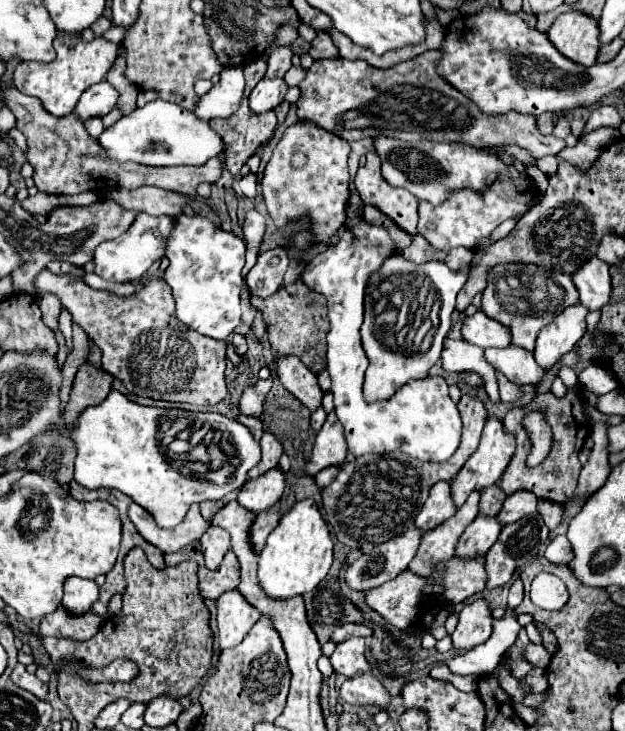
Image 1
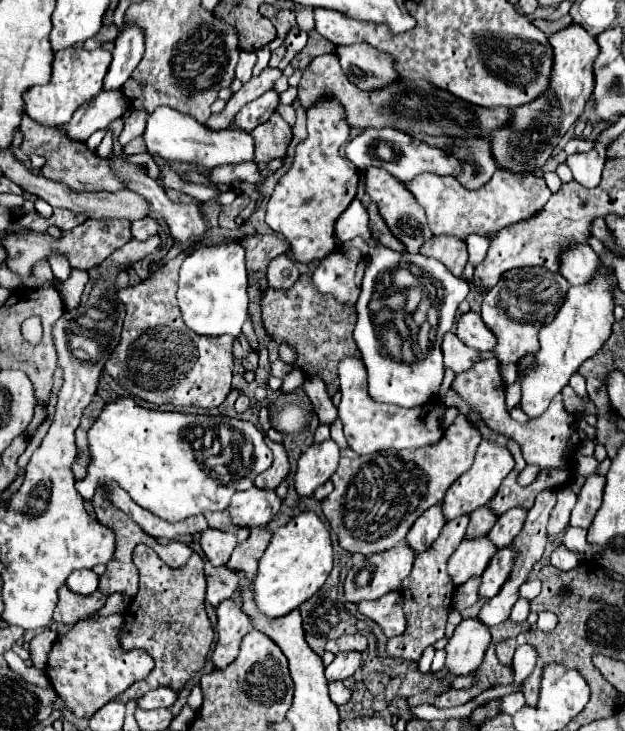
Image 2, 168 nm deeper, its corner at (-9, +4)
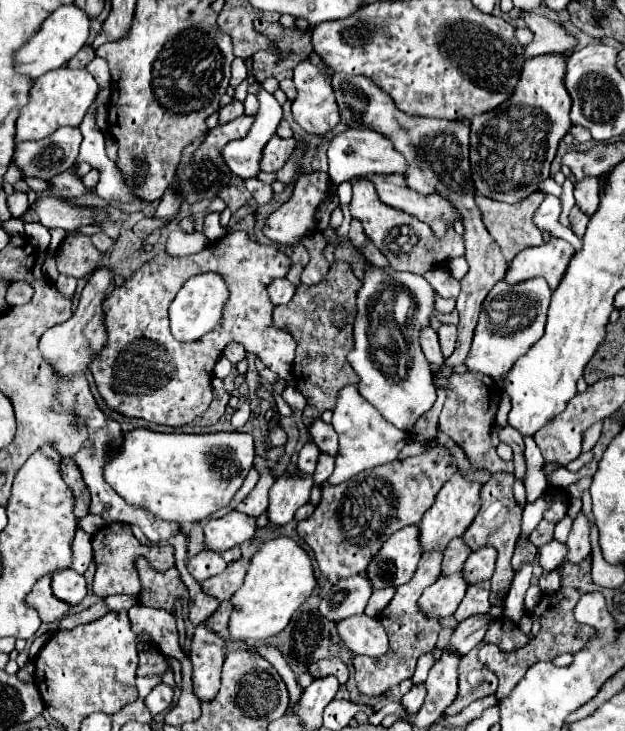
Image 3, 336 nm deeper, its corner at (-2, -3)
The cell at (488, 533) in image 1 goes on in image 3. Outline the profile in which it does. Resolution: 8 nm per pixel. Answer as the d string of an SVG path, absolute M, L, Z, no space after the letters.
M453 573L449 577L441 575L431 587L423 591L423 595L417 601L417 609L425 617L443 619L455 613L465 591L467 591L467 583L463 581L461 573Z

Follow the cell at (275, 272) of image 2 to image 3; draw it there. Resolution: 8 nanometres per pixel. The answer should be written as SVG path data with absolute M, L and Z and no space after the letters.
M275 279L269 285L269 295L273 305L287 305L295 293L295 285L289 279Z

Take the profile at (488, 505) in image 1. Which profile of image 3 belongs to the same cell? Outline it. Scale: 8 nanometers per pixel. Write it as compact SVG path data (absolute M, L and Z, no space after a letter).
M463 537L453 539L447 545L447 549L443 551L443 571L441 571L441 575L451 575L451 573L461 571L469 553L471 551L467 551L467 545L463 545Z

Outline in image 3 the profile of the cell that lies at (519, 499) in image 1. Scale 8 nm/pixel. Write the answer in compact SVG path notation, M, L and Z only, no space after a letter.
M493 547L479 549L467 557L463 567L463 579L467 581L469 587L491 579L495 571L495 557L497 557L497 551Z

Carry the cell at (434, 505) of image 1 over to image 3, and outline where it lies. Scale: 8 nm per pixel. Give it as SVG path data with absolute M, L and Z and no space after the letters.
M411 525L399 533L393 533L365 569L367 577L371 577L373 591L407 583L413 577L419 559L419 529Z

